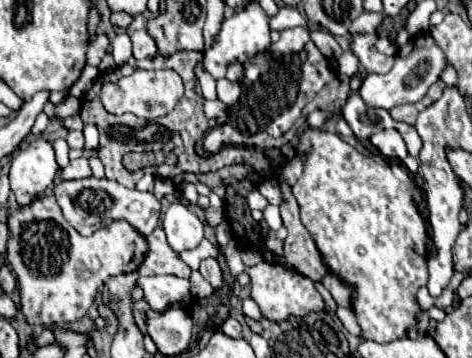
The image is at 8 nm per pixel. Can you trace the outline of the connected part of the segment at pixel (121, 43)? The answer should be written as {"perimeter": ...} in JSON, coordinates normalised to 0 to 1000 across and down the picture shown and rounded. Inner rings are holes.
{"perimeter":[[[254,89],[237,112],[237,156],[242,156],[250,184],[271,173],[271,162],[280,162],[280,117],[275,117],[275,101],[267,89]]]}

